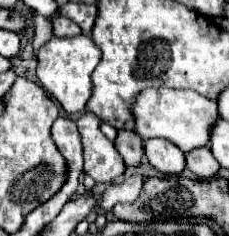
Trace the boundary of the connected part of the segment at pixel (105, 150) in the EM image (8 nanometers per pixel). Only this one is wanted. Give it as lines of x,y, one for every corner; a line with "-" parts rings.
83,113
77,119
77,127
83,137
83,173
91,175
97,183
119,179
125,173
125,163
115,145
101,133
101,121
93,113

